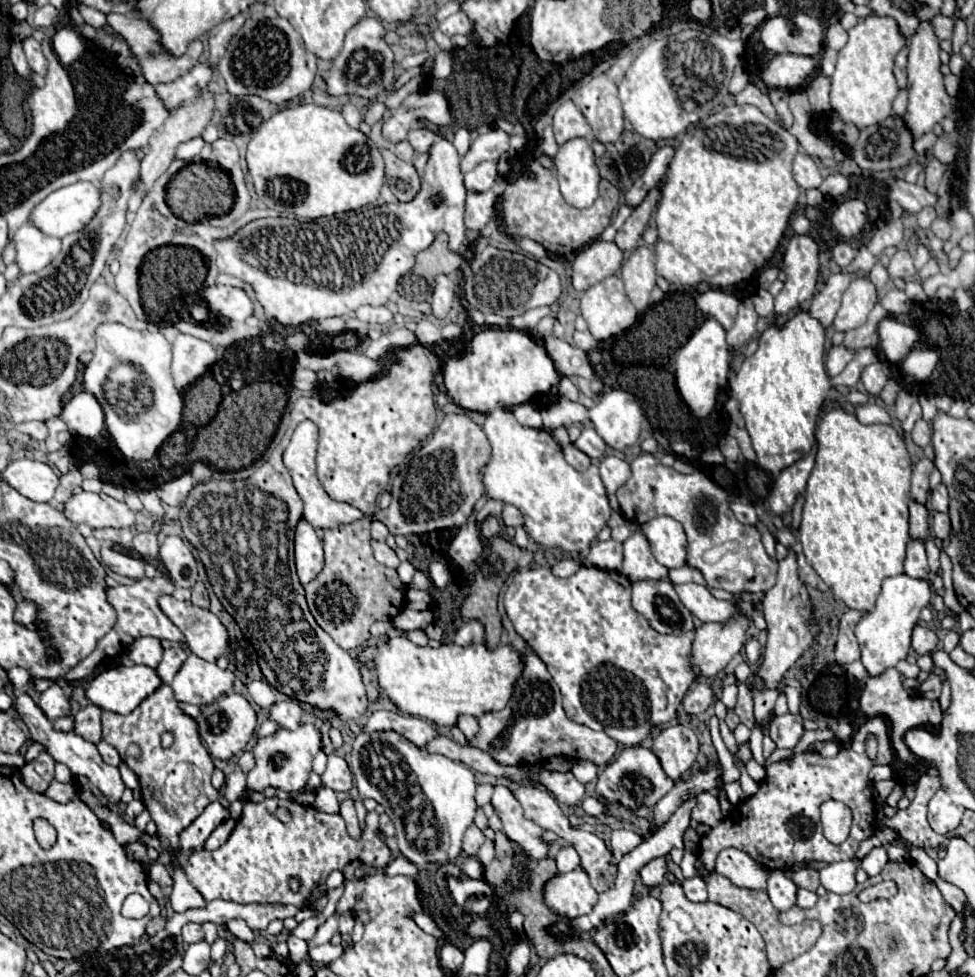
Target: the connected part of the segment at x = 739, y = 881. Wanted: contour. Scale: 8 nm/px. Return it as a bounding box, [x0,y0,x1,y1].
[715,849,769,891]

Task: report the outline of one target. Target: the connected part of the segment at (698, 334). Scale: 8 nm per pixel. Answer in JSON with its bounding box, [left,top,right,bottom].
[675,319,729,417]

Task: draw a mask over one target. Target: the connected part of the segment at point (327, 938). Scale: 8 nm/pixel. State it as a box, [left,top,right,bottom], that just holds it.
[309,915,338,946]

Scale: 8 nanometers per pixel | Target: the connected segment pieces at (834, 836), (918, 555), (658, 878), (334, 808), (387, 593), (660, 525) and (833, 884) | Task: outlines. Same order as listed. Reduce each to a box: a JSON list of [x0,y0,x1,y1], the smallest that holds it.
[[821,801,851,845],[905,539,929,579],[641,857,667,887],[313,789,339,813],[305,519,405,651],[641,517,687,569],[821,859,861,895]]

